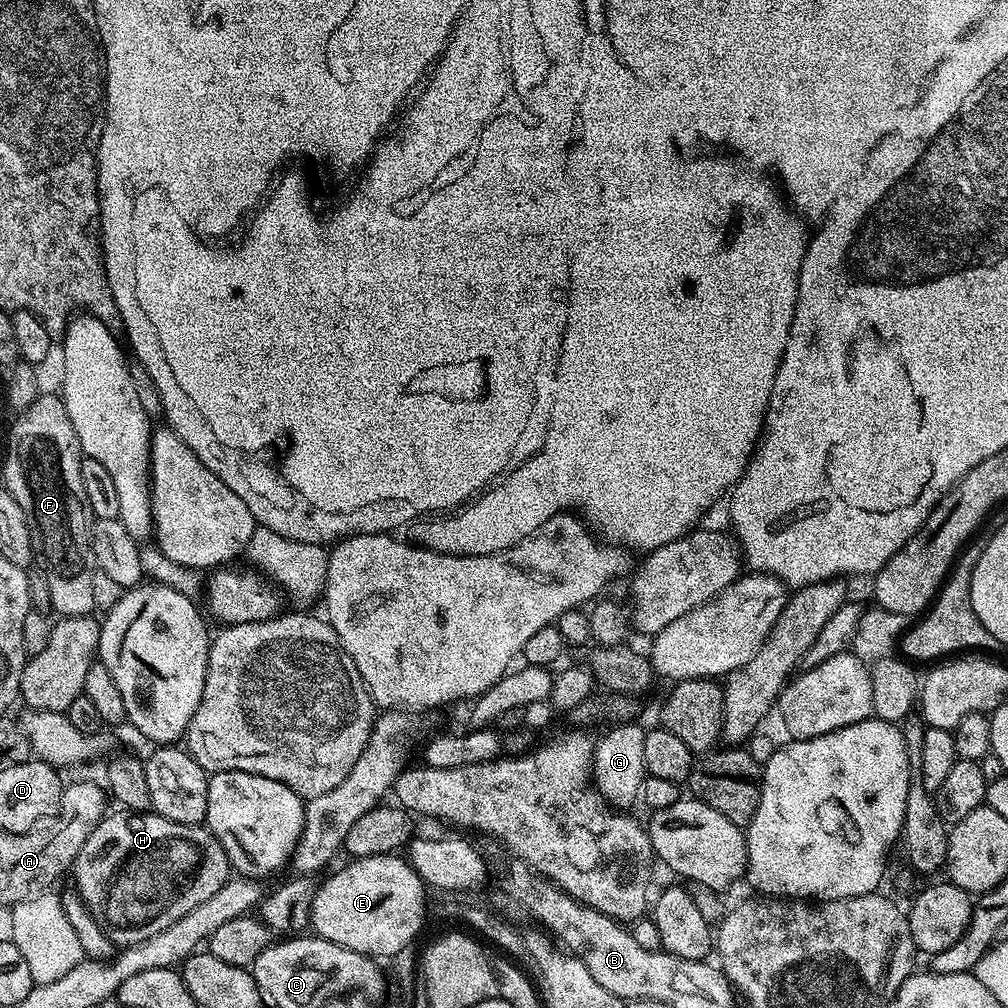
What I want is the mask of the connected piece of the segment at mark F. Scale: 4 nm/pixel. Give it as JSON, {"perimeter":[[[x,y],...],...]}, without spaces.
{"perimeter":[[[47,394],[39,395],[30,407],[23,410],[19,418],[21,420],[13,426],[12,433],[8,436],[3,487],[14,498],[14,502],[22,506],[22,514],[26,514],[26,526],[32,539],[32,554],[46,580],[51,611],[60,612],[56,614],[61,617],[91,616],[97,611],[92,585],[92,575],[98,571],[91,546],[94,517],[88,509],[86,490],[82,490],[82,453],[78,434],[74,434],[74,422],[70,422],[70,414],[66,414],[63,399],[59,395]]]}

